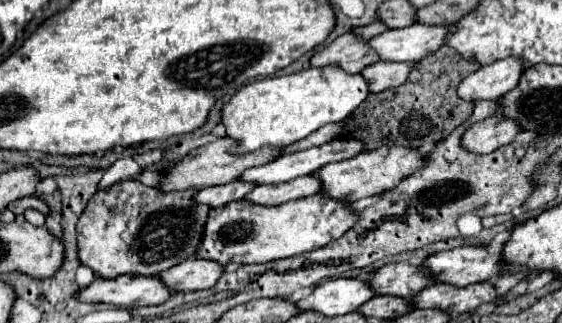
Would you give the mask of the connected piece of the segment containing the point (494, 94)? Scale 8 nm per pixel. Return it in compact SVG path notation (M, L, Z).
M517 58L497 60L465 78L457 88L457 94L463 100L499 100L517 86L521 72L525 70L521 70L521 62L517 62Z

